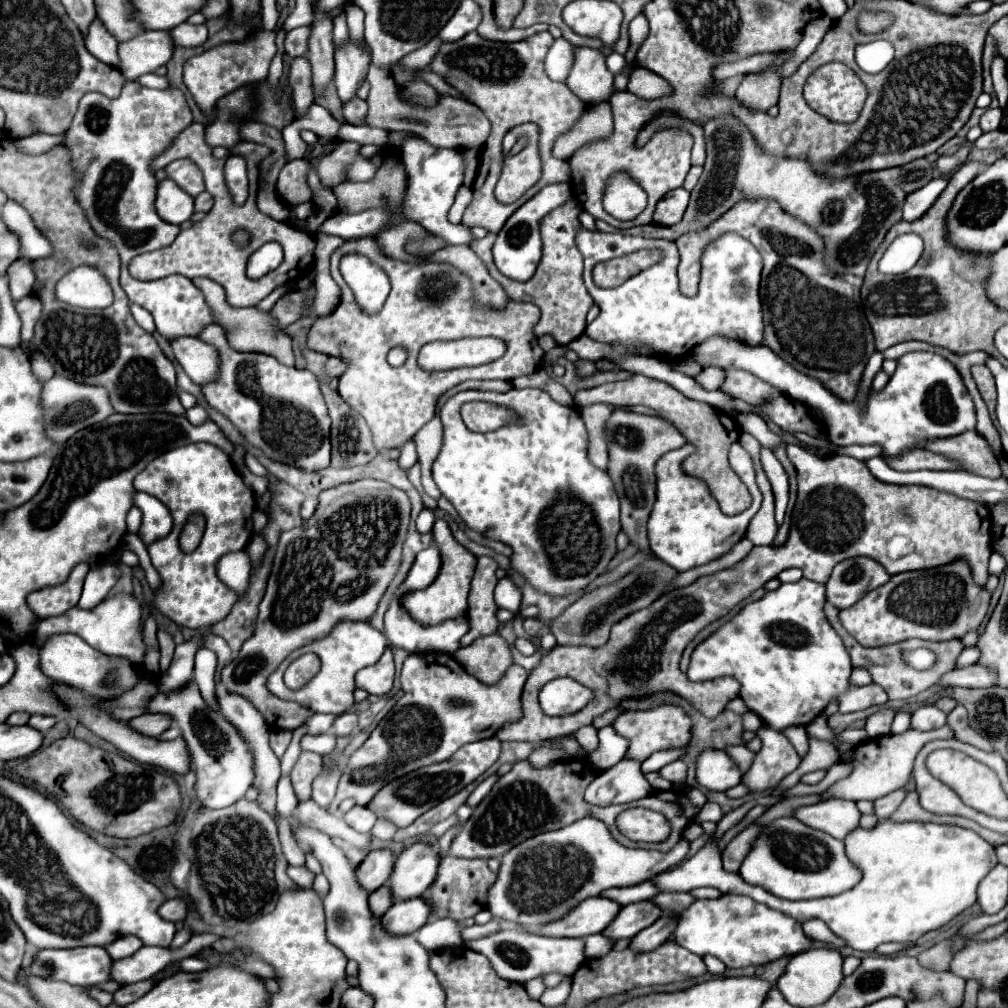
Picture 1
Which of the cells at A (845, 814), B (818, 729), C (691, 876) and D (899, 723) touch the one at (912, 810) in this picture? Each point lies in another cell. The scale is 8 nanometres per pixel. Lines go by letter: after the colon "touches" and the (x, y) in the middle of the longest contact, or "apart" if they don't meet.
A: apart
B: apart
C: touches (911, 820)
D: apart

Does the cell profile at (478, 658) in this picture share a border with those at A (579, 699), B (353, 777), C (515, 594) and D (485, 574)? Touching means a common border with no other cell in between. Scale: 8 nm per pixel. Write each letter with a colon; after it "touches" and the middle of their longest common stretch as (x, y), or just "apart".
A: apart
B: touches (475, 676)
C: apart
D: touches (477, 638)

